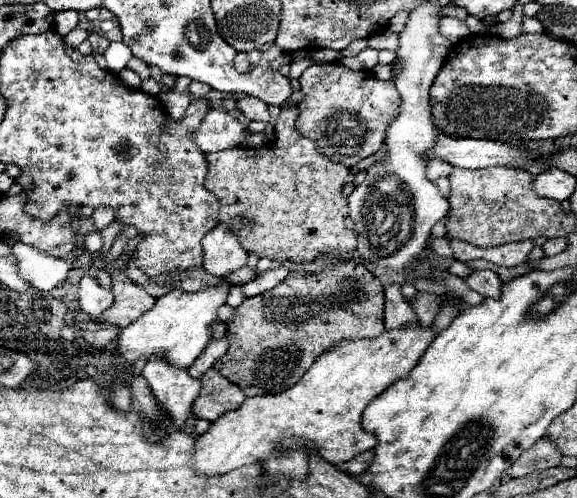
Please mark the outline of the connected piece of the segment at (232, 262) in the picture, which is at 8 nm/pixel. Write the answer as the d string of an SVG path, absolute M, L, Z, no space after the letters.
M218 222L202 240L202 248L204 248L204 268L206 272L214 274L214 276L226 276L238 268L242 268L246 264L246 250L240 244L238 234Z

